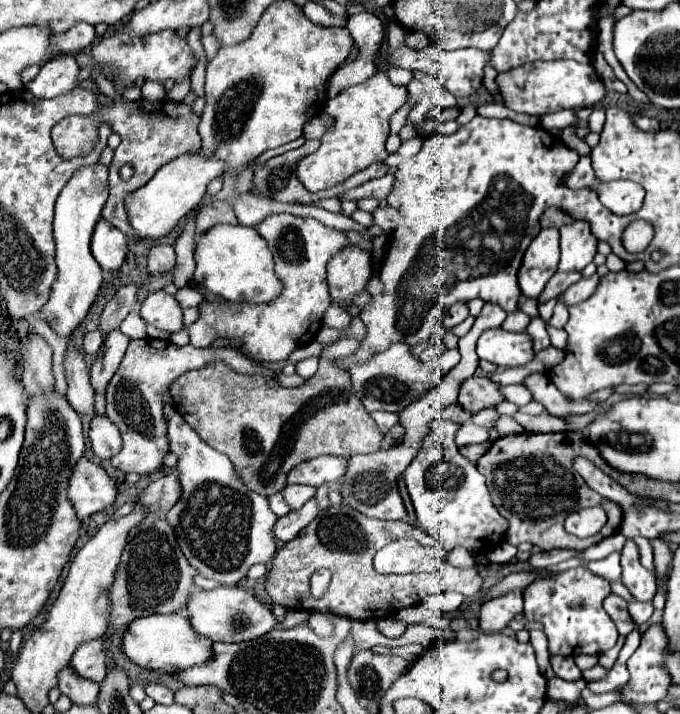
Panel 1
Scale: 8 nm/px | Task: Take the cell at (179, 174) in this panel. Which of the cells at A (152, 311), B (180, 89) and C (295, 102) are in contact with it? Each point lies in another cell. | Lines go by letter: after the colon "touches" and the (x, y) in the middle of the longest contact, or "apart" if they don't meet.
A: apart
B: apart
C: touches (217, 158)

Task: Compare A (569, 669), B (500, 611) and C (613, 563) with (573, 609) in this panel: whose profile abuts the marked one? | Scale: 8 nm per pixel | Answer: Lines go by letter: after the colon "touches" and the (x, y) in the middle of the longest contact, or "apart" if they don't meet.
A: touches (563, 653)
B: touches (522, 601)
C: touches (597, 574)

